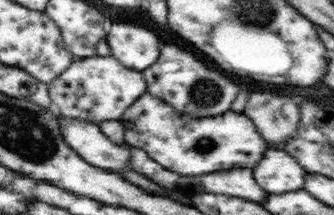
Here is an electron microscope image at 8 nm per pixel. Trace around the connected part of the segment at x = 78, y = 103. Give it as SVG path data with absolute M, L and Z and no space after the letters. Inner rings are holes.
M93 56L74 61L61 78L49 84L54 103L61 109L61 117L86 122L122 121L126 111L149 92L149 82L144 82L144 74L122 64L115 56Z

